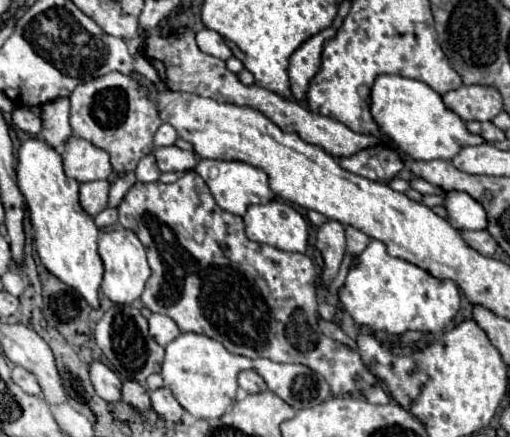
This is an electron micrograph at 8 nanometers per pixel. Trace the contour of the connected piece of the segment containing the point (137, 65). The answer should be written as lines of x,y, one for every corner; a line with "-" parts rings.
138,57
136,61
134,61
134,71
138,73
138,75
142,75
144,79
148,79
148,81
154,81
156,83
156,87
160,89
160,91
164,91
166,89
166,85
158,79
158,75
156,75
156,69
144,59
144,57

